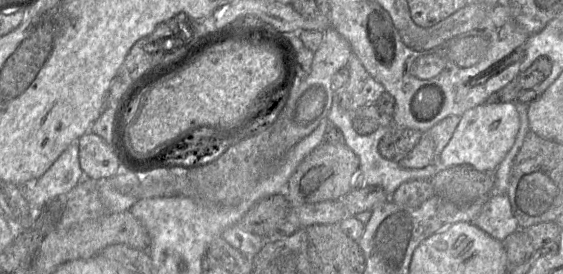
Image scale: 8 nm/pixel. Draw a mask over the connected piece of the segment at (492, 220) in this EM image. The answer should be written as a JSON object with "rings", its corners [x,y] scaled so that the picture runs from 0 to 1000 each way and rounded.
{"rings":[[[881,701],[872,708],[860,741],[842,814],[854,839],[890,883],[922,836],[902,712]]]}

